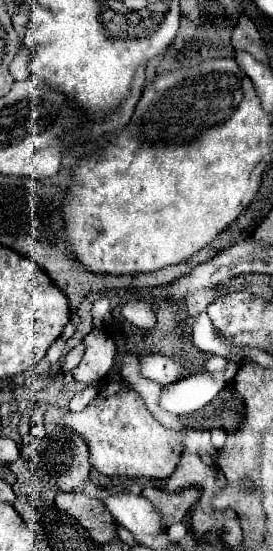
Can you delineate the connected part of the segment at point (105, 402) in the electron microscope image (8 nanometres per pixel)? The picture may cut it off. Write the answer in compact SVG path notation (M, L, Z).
M131 388L107 398L95 398L85 410L77 414L67 412L61 416L57 424L77 432L85 440L91 456L91 466L105 476L169 478L181 460L183 446L177 434L165 430L145 408L143 398Z

